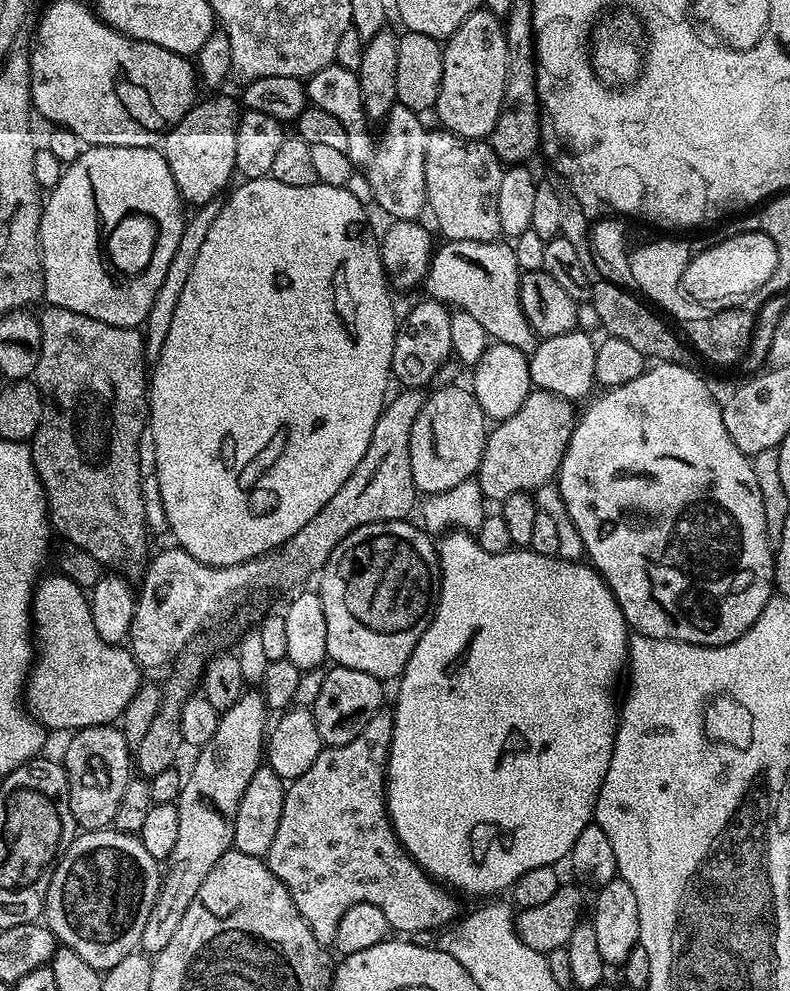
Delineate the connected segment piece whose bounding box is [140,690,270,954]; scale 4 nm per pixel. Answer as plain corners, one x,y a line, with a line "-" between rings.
244,691
238,702
230,706
230,710
220,713
214,738
210,738
210,742
206,742
195,753
196,761
188,776
186,772
183,777
180,797
175,803
178,810
178,842
174,842
174,850
168,855
160,893
154,902
154,910
150,910
146,930
140,939
140,948
145,953
160,952
162,946
166,946
166,942
174,938
190,902
194,902
194,894
198,894
198,886
202,886
206,874
214,870
214,862
218,862
218,858
222,858
222,854
233,847
234,818
238,818
238,802
242,802
242,794
250,778
254,778
254,770
262,767
266,729
270,724
268,716
270,717
270,709
264,700
263,691

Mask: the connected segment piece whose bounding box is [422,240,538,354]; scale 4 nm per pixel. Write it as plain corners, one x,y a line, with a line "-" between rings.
449,240
441,243
441,248
437,247
431,253
428,273
422,284
424,288
428,287
427,295
431,299
439,300
445,306
459,306
463,312
471,314
495,343
516,347
530,354
536,348
538,335
524,317
520,305
522,273
518,258
514,258
511,243
500,243
496,240

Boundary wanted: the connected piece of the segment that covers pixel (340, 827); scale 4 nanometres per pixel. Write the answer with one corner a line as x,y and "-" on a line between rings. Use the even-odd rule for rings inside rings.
382,710
378,714
374,714
374,718
370,718
370,722
366,722
366,730
362,730
362,734
358,734
358,738
354,738
354,742
346,742
346,746
338,746
337,748
321,747
318,758
314,758
314,766
310,766
310,770
306,770
306,774
302,774
298,779
291,781
287,785
284,794
282,818
278,822
278,834
274,834
274,842
270,842
266,863
271,872
280,879
282,886
286,886
286,890
290,890
290,898
294,898
294,906
298,906
298,914
302,914
306,926
310,926
314,938
318,938
318,942
325,946
335,945
336,935
338,934
338,922
342,922
342,914
346,914
346,910
350,910
350,906
358,906
362,902
370,902
370,906
378,906
378,910
382,910
382,914
386,914
386,922
389,929
396,931
397,928
400,931
397,933
400,934
444,930
458,916
458,913
456,913
457,897
449,889
445,888
443,884
437,882
431,876
427,876
408,857
407,850
400,845
400,839
396,837
392,822
388,819
386,777
388,774
388,751
392,741
392,717
393,713
391,711

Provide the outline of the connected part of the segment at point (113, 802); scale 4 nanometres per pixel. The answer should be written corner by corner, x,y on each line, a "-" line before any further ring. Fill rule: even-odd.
101,726
98,728
82,728
73,732
73,741
67,749
63,766
68,771
70,810
74,810
77,825
84,830
109,827
112,824
114,814
118,814
118,802
122,802
122,793
126,791
130,773
134,768
134,756
126,742
123,731
116,726

